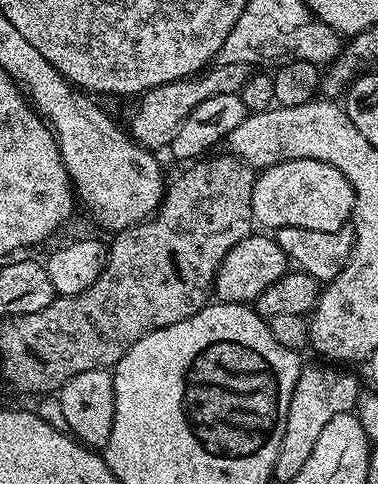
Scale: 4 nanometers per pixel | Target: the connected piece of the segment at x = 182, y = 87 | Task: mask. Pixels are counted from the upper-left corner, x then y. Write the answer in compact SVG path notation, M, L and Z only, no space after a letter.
M228 62L227 64L215 63L207 70L186 77L185 80L173 80L167 84L161 84L155 88L149 88L141 93L138 105L130 116L129 135L137 144L151 150L165 149L174 140L174 135L180 130L180 126L204 102L204 98L216 98L216 94L239 94L244 82L252 74L251 65L244 62Z

